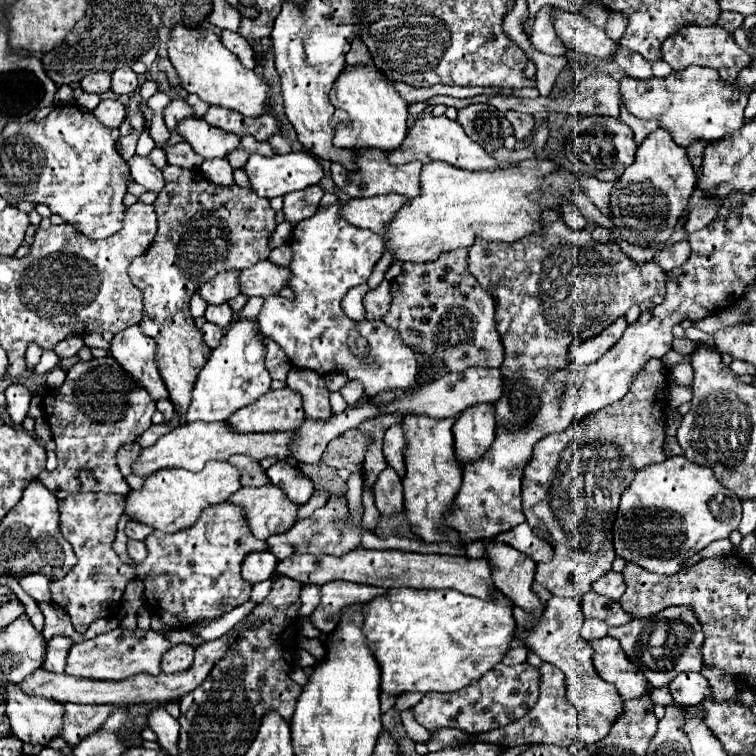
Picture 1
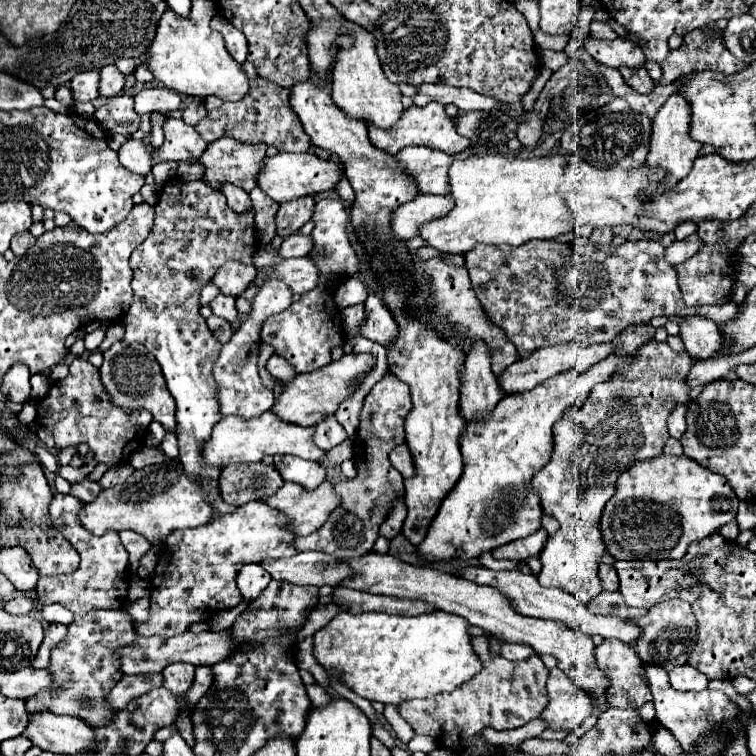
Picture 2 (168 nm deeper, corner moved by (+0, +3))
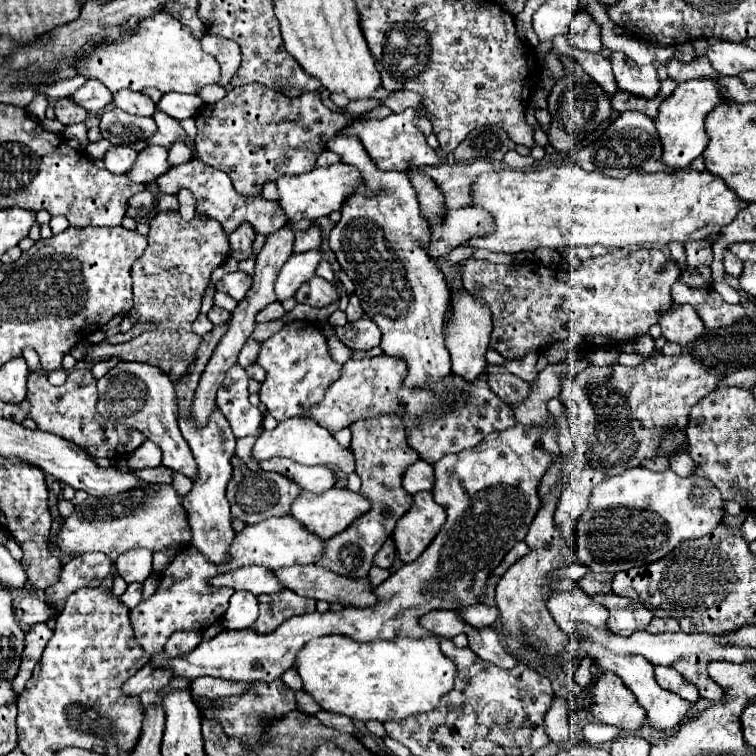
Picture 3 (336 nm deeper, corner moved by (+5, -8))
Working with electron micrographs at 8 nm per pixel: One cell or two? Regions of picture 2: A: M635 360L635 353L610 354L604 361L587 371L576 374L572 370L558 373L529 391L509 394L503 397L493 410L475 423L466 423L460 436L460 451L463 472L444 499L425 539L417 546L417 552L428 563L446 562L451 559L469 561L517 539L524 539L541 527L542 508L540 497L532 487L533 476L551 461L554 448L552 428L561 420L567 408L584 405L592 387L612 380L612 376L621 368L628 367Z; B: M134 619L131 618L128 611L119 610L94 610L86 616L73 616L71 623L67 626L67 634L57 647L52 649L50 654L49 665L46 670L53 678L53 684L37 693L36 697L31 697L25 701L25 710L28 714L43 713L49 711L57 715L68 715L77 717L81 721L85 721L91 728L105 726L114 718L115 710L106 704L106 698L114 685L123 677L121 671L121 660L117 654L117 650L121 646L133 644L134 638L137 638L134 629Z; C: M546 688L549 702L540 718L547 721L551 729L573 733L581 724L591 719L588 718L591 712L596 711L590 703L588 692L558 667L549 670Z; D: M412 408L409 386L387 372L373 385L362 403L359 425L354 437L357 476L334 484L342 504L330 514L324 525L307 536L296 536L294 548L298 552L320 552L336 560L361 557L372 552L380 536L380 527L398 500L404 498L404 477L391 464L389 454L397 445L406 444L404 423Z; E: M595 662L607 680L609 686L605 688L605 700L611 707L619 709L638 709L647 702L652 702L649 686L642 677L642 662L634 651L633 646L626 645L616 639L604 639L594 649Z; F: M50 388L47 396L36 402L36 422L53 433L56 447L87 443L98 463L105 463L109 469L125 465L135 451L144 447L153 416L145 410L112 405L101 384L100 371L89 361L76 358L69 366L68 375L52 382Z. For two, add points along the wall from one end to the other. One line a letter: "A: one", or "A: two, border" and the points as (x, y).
A: one
B: one
C: one
D: one
E: one
F: one

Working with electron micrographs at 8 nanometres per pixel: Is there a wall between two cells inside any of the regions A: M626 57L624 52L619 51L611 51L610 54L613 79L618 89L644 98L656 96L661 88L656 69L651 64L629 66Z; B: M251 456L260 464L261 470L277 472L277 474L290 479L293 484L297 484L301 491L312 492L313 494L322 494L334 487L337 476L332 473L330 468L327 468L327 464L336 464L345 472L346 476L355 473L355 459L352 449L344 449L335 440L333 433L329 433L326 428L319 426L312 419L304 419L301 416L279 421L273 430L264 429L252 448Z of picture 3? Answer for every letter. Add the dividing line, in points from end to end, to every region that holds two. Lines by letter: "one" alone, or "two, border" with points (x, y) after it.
A: one
B: two, border (259, 463), (271, 457), (280, 456), (304, 465), (326, 465)

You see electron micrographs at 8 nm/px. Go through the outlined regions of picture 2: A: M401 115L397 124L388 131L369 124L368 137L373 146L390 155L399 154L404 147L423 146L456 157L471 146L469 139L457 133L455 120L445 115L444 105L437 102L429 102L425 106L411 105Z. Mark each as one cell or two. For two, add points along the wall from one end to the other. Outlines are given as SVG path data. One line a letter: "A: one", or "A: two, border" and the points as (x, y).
A: one

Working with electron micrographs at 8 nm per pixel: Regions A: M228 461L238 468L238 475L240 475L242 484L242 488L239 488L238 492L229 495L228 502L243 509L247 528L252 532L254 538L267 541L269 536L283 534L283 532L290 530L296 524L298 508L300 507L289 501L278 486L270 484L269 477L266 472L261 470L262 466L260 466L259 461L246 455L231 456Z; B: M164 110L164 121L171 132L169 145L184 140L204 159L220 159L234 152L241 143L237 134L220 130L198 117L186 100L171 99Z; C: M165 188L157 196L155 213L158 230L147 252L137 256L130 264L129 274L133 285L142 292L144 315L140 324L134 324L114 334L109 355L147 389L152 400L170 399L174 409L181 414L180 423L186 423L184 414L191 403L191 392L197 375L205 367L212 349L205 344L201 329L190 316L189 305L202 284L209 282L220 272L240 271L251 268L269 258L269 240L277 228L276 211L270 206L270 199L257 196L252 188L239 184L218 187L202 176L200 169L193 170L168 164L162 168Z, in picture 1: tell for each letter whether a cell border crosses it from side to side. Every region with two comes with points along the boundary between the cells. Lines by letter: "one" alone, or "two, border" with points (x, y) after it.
A: two, border (269, 484), (255, 486), (242, 487)
B: two, border (196, 116), (187, 117), (176, 126), (176, 131), (183, 139)
C: two, border (140, 324), (141, 330), (156, 343), (155, 358), (158, 371), (170, 398)

